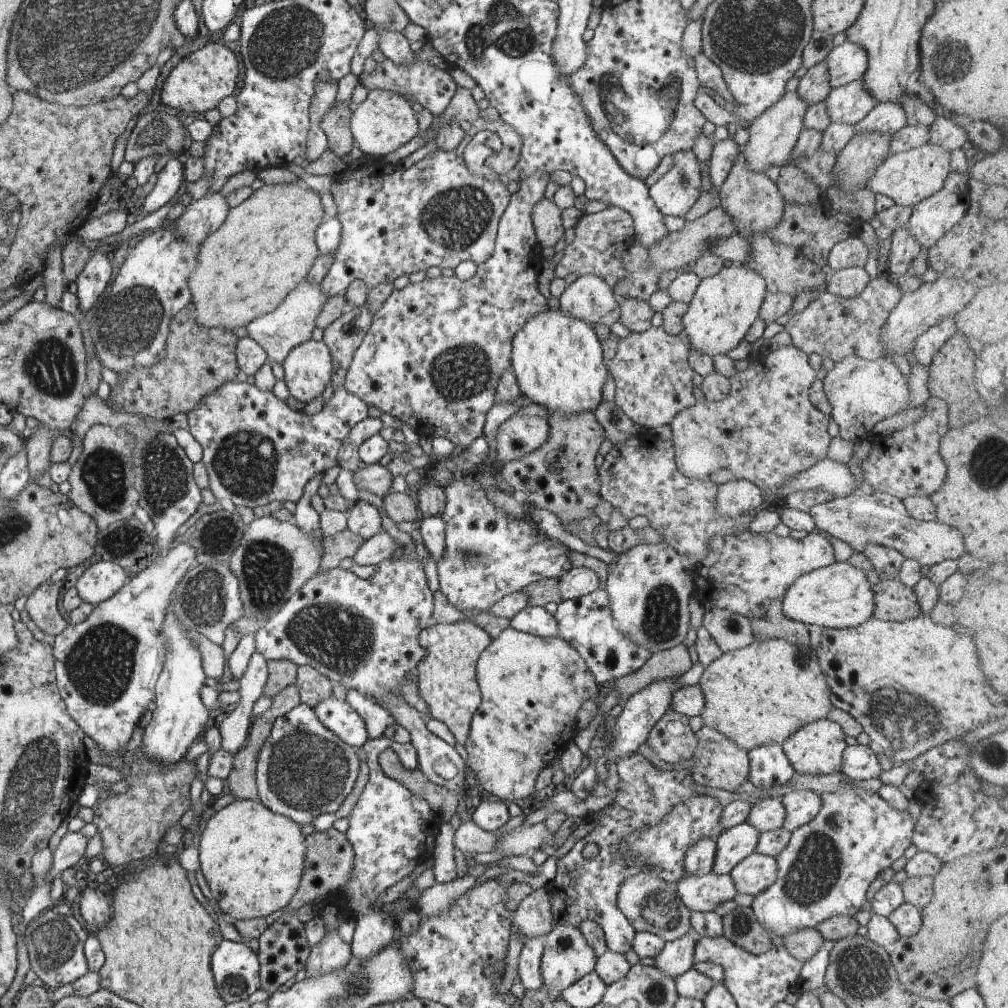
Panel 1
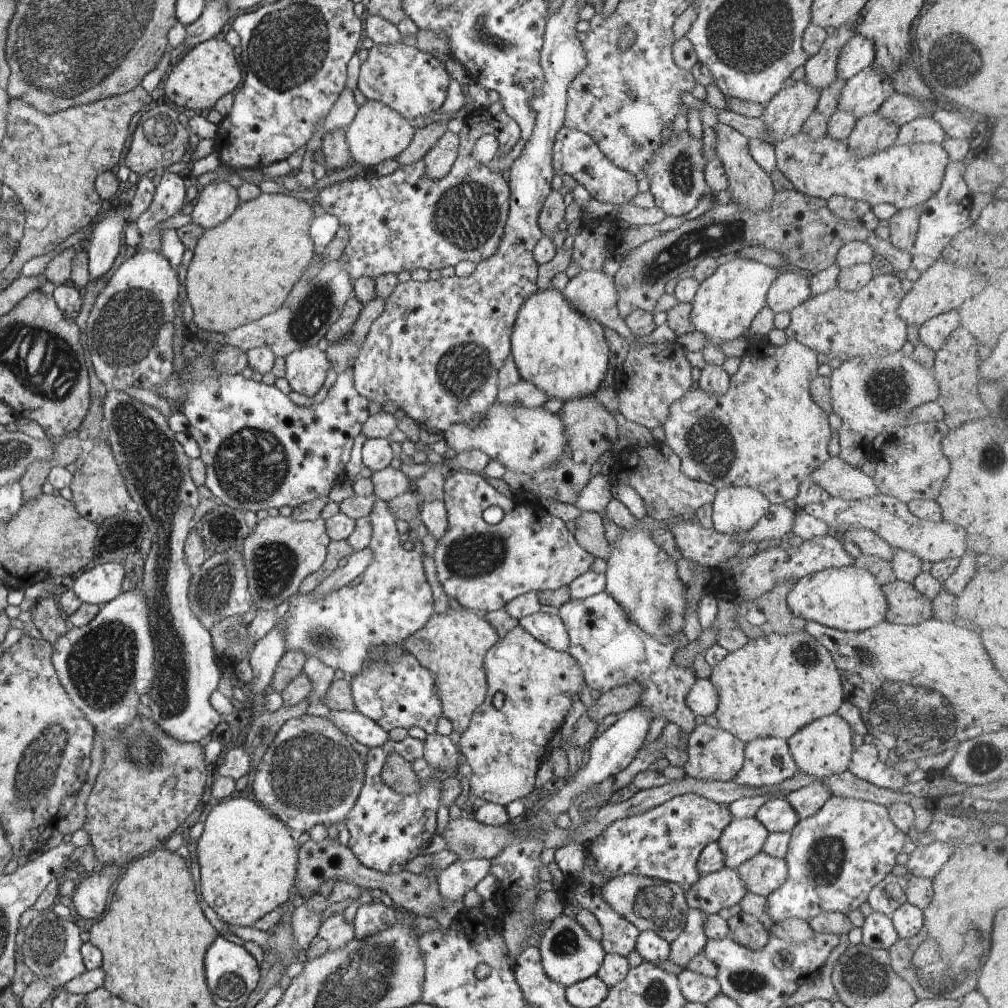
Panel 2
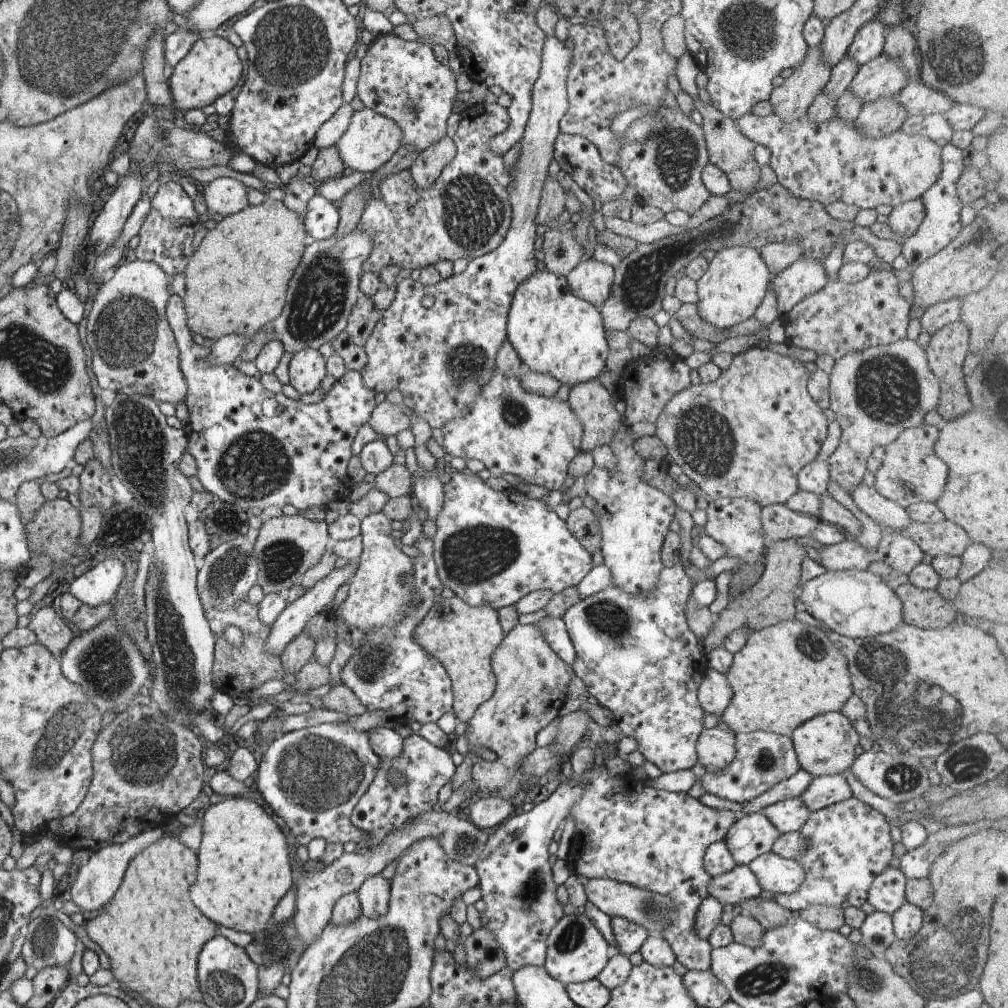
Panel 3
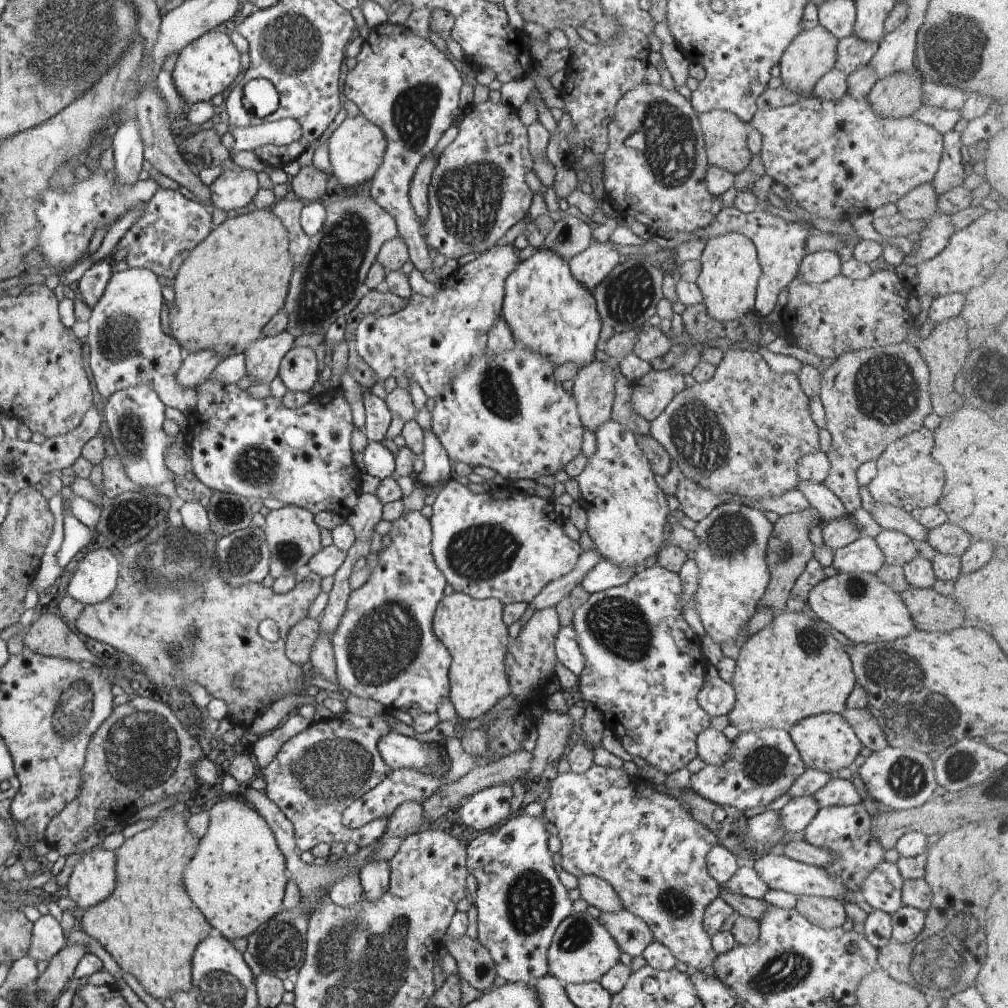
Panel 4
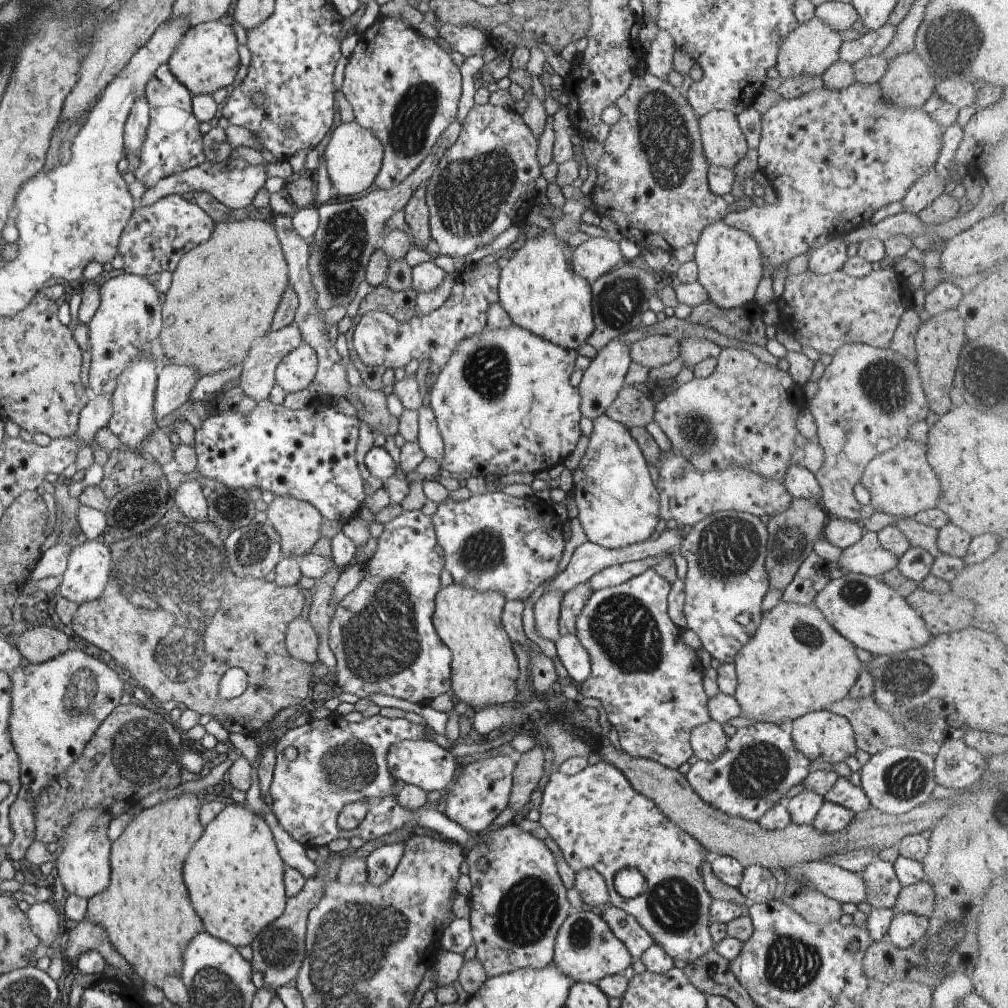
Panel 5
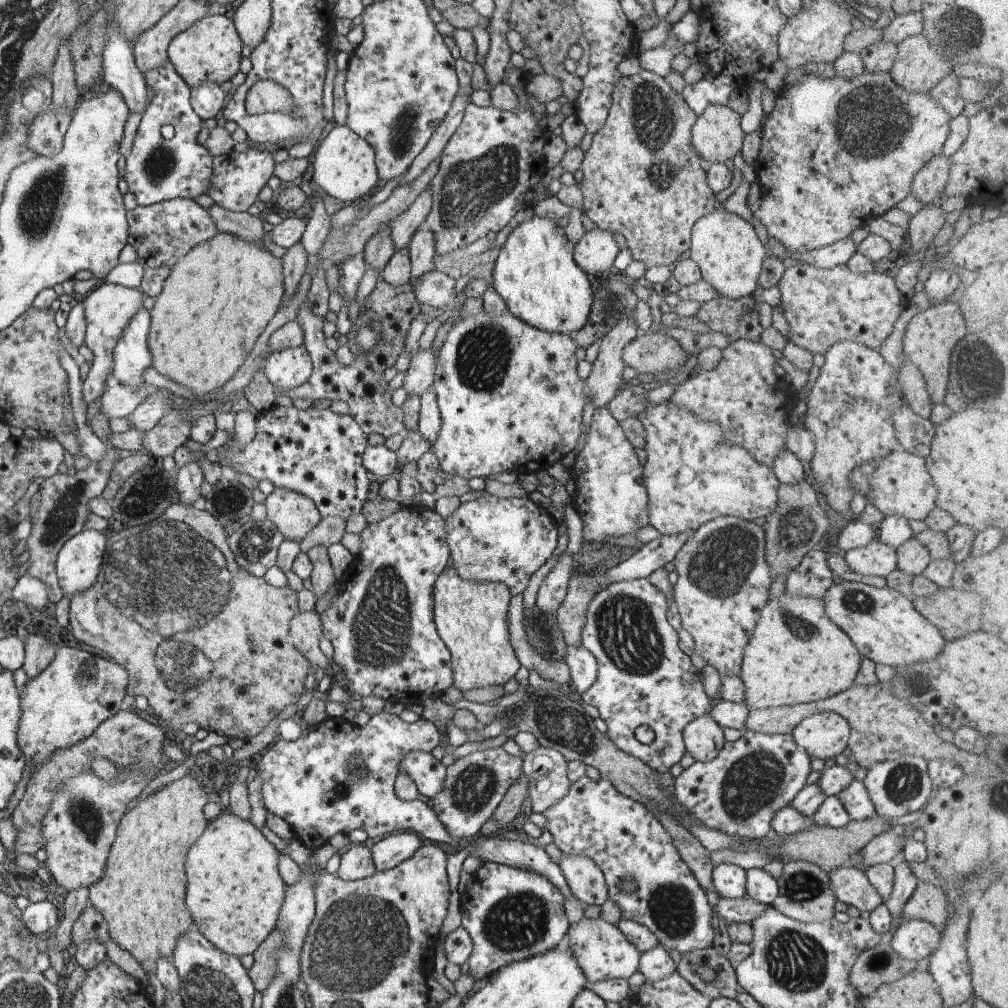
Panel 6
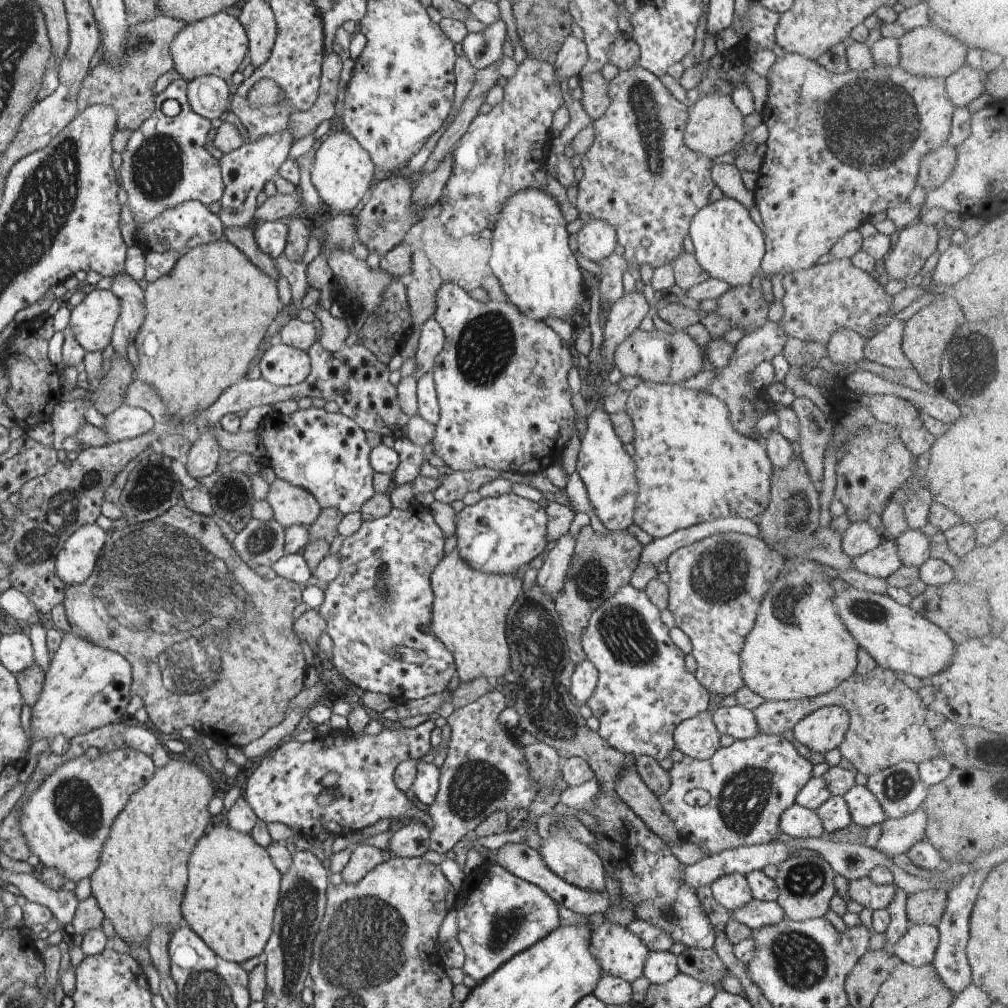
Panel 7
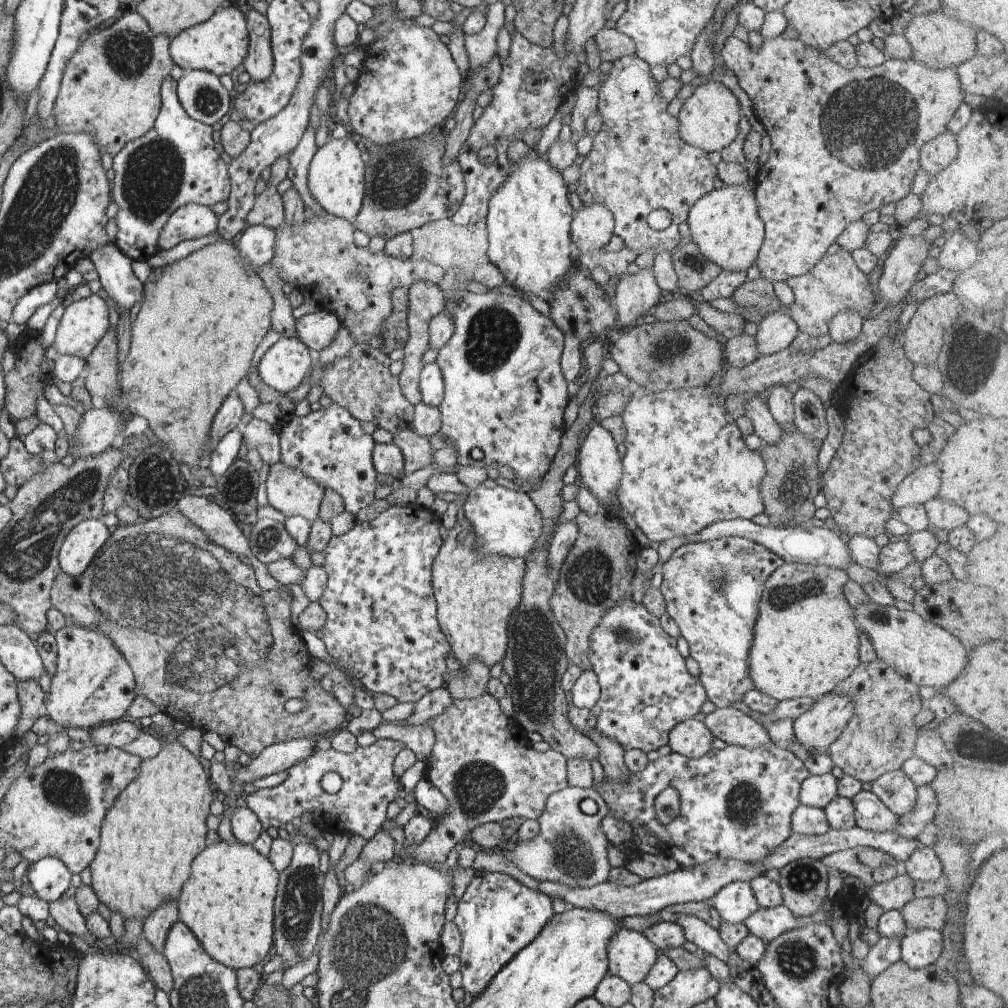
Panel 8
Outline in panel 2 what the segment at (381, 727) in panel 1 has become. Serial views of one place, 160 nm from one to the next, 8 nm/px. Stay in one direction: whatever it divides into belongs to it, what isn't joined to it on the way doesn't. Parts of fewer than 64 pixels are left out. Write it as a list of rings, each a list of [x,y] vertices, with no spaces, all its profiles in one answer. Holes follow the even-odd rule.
[[[404,654],[394,664],[368,660],[362,664],[362,674],[350,676],[349,679],[356,711],[382,726],[388,733],[394,728],[408,730],[417,726],[430,735],[436,731],[443,717],[442,702],[436,694],[436,678],[412,654]]]

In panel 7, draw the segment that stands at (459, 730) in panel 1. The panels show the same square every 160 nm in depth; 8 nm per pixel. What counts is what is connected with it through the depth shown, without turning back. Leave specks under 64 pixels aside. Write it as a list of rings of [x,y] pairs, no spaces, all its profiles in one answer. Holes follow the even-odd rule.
[[[454,548],[432,571],[431,585],[435,594],[431,629],[452,653],[461,682],[484,677],[494,683],[512,671],[506,617],[523,592],[522,577],[477,571],[466,564]]]

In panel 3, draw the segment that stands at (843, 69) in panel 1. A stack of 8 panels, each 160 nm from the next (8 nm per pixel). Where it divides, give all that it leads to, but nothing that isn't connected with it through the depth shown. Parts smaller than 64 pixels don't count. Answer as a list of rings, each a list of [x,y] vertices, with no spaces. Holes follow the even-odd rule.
[[[879,17],[872,18],[866,22],[854,36],[854,41],[850,44],[847,54],[860,68],[864,64],[874,60],[883,52],[887,27],[880,22]]]

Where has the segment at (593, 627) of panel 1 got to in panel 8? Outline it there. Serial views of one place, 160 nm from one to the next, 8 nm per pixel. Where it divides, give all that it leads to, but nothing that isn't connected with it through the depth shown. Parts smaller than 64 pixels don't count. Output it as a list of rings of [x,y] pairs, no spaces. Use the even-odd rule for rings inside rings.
[[[630,597],[620,599],[608,609],[593,628],[589,638],[589,659],[597,674],[601,693],[590,712],[596,716],[595,730],[616,741],[624,751],[640,749],[648,754],[669,744],[669,732],[681,722],[693,719],[707,700],[707,692],[699,677],[688,672],[685,658],[676,647],[676,639],[663,628],[660,619],[643,603]]]

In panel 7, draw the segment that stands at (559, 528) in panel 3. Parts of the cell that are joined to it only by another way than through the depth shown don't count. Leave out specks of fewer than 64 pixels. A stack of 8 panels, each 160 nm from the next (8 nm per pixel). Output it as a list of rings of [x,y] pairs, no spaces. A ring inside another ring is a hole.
[[[513,492],[498,497],[484,497],[477,504],[466,505],[457,514],[455,534],[460,558],[483,573],[522,577],[525,574],[522,570],[549,548],[545,508]]]

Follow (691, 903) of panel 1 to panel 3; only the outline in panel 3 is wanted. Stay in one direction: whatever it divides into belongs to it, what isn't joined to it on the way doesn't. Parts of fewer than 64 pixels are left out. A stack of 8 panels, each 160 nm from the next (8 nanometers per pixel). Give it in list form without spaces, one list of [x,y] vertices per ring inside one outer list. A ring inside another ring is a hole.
[[[737,865],[732,872],[712,878],[710,897],[722,905],[741,906],[744,902],[758,899],[762,890],[748,865]]]

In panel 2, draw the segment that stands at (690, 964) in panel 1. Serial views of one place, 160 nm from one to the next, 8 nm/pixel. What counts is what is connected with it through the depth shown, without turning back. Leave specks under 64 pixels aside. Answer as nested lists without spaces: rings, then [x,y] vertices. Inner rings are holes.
[[[689,908],[686,910],[685,926],[680,936],[670,942],[670,956],[668,960],[680,967],[685,968],[686,964],[703,952],[708,938],[704,934],[704,922],[708,915],[702,910]]]

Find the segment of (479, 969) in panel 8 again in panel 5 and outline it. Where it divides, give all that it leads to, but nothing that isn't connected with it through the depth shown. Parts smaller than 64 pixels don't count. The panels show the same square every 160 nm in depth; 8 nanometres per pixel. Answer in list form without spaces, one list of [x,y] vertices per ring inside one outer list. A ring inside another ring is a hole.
[[[516,820],[504,827],[490,828],[484,834],[484,844],[478,844],[469,850],[466,860],[469,866],[468,876],[473,884],[469,895],[470,910],[472,910],[469,919],[472,940],[477,949],[476,958],[480,960],[487,976],[500,976],[506,972],[526,968],[540,970],[552,964],[558,930],[573,909],[567,898],[567,889],[558,875],[555,856],[545,842],[538,840],[530,832],[524,832]],[[484,856],[488,868],[482,871],[479,870],[476,862]]]

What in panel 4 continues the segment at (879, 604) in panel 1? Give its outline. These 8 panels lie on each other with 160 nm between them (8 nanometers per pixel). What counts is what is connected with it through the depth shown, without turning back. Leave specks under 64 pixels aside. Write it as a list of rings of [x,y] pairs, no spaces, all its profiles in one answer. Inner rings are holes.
[[[913,587],[902,592],[900,596],[909,608],[917,630],[946,633],[964,624],[964,620],[952,616],[952,608],[956,608],[952,597],[940,596],[932,589]]]

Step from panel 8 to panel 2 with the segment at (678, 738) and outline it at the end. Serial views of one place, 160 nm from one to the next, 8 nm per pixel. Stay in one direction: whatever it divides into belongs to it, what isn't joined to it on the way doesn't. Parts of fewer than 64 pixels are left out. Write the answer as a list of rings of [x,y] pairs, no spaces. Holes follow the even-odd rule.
[[[708,724],[696,725],[689,736],[688,760],[683,769],[687,777],[712,780],[732,781],[744,766],[745,743],[722,728],[712,728]]]

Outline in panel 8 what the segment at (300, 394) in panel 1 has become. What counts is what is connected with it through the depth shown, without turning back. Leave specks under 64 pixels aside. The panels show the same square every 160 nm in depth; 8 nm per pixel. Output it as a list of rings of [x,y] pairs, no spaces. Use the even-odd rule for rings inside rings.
[[[286,337],[278,339],[260,359],[257,366],[257,373],[263,383],[272,386],[274,390],[278,390],[282,394],[290,392],[298,388],[302,384],[304,376],[311,372],[313,352],[303,342],[300,342],[296,337]]]

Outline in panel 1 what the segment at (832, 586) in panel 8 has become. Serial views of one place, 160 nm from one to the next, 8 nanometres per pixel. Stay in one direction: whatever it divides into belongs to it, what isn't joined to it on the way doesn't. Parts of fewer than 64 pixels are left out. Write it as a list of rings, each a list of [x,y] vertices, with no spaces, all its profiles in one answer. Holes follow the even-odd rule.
[[[776,637],[762,642],[755,641],[741,650],[723,653],[705,668],[698,686],[706,700],[704,712],[701,714],[704,725],[716,728],[720,734],[724,734],[747,752],[764,744],[782,745],[806,724],[827,719],[834,707],[834,695],[814,650],[809,644],[796,646]]]

